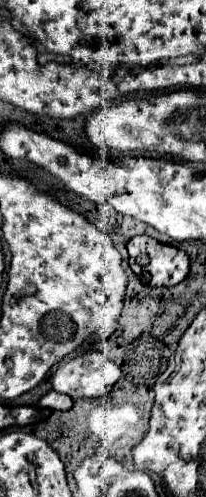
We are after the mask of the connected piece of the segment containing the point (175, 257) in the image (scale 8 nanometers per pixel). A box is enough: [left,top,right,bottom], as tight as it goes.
[127,235,189,287]

